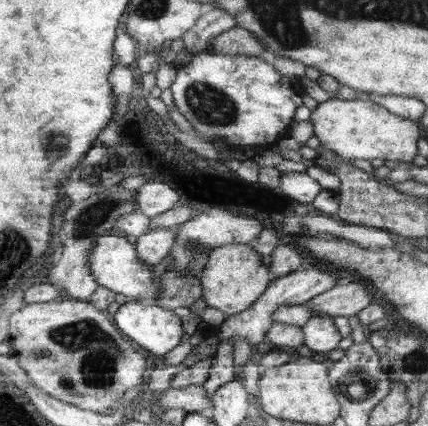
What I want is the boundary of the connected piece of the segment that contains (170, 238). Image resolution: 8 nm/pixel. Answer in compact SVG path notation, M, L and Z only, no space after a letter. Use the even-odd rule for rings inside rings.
M158 228L142 235L136 242L138 257L145 261L146 266L162 263L162 259L166 259L172 252L176 235L178 235L176 228Z

